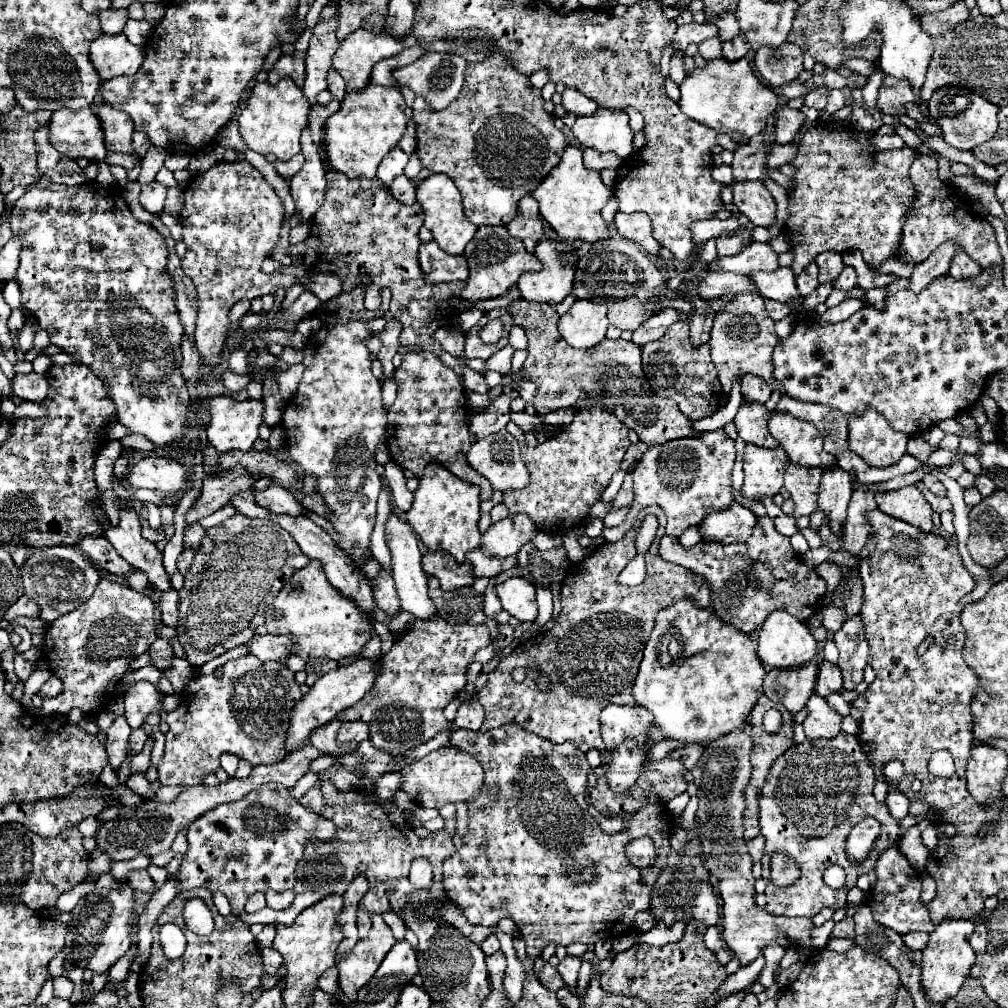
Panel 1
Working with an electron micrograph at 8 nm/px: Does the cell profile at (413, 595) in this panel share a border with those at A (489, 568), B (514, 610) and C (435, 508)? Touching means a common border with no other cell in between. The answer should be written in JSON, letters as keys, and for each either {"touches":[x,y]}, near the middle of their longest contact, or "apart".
{"A":"apart","B":"apart","C":{"touches":[410,526]}}

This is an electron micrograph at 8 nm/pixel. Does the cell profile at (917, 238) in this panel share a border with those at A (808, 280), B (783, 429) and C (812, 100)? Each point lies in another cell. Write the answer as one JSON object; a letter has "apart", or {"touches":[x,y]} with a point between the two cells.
{"A":"apart","B":"apart","C":"apart"}

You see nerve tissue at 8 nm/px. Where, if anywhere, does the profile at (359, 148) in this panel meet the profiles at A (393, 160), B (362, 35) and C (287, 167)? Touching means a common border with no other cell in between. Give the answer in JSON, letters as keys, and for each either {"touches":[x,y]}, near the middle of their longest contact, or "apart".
{"A":{"touches":[382,159]},"B":{"touches":[358,90]},"C":"apart"}

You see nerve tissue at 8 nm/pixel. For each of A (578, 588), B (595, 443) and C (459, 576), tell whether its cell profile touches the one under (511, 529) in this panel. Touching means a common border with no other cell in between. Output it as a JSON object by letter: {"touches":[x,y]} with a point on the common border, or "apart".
{"A":"apart","B":{"touches":[529,517]},"C":"apart"}

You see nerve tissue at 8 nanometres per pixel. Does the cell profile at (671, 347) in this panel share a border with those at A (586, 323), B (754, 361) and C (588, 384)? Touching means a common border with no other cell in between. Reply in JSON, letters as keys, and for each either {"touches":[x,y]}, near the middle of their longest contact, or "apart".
{"A":"apart","B":{"touches":[715,369]},"C":{"touches":[647,378]}}

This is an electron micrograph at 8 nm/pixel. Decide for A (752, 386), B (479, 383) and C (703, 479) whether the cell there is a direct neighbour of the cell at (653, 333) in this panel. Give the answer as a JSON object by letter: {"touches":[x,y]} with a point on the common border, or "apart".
{"A":"apart","B":"apart","C":"apart"}

